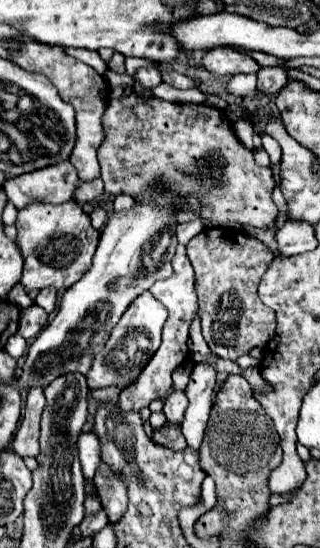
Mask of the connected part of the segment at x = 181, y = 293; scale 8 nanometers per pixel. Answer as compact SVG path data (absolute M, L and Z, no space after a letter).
M178 245L176 255L172 259L172 267L174 267L174 275L170 279L166 279L166 281L156 281L156 285L150 289L150 293L154 295L154 299L158 299L166 307L166 311L168 311L168 319L166 319L164 329L162 329L160 351L154 353L154 357L150 359L150 363L140 373L138 381L132 383L128 389L124 389L120 393L120 399L118 399L118 407L120 409L140 413L144 407L150 405L150 401L164 399L166 393L172 391L172 373L188 357L188 345L186 345L186 341L188 341L188 327L190 327L190 323L194 319L198 303L196 303L196 291L194 291L196 275L192 271L190 259L186 257L186 247L184 245Z

